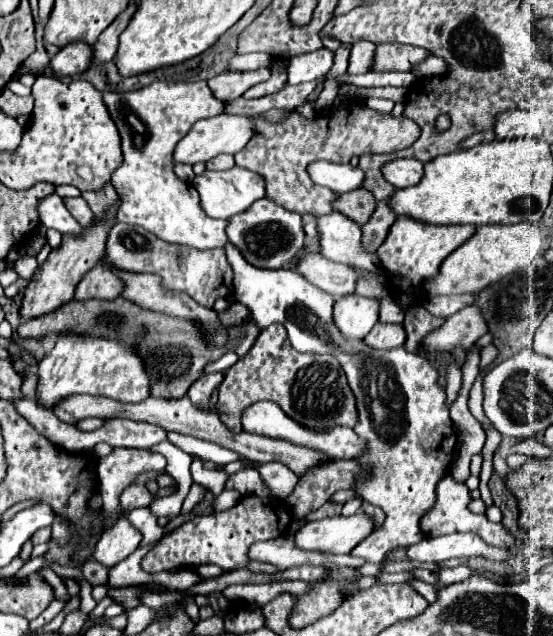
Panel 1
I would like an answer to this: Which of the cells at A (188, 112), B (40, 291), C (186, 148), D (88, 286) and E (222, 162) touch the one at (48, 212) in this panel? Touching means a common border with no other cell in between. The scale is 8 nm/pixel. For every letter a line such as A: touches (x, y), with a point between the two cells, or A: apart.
A: apart
B: touches (72, 235)
C: apart
D: apart
E: apart

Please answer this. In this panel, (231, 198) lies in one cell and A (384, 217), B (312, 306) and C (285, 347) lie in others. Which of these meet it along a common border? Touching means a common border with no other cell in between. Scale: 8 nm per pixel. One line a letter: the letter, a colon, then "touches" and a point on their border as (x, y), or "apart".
A: apart
B: apart
C: apart

